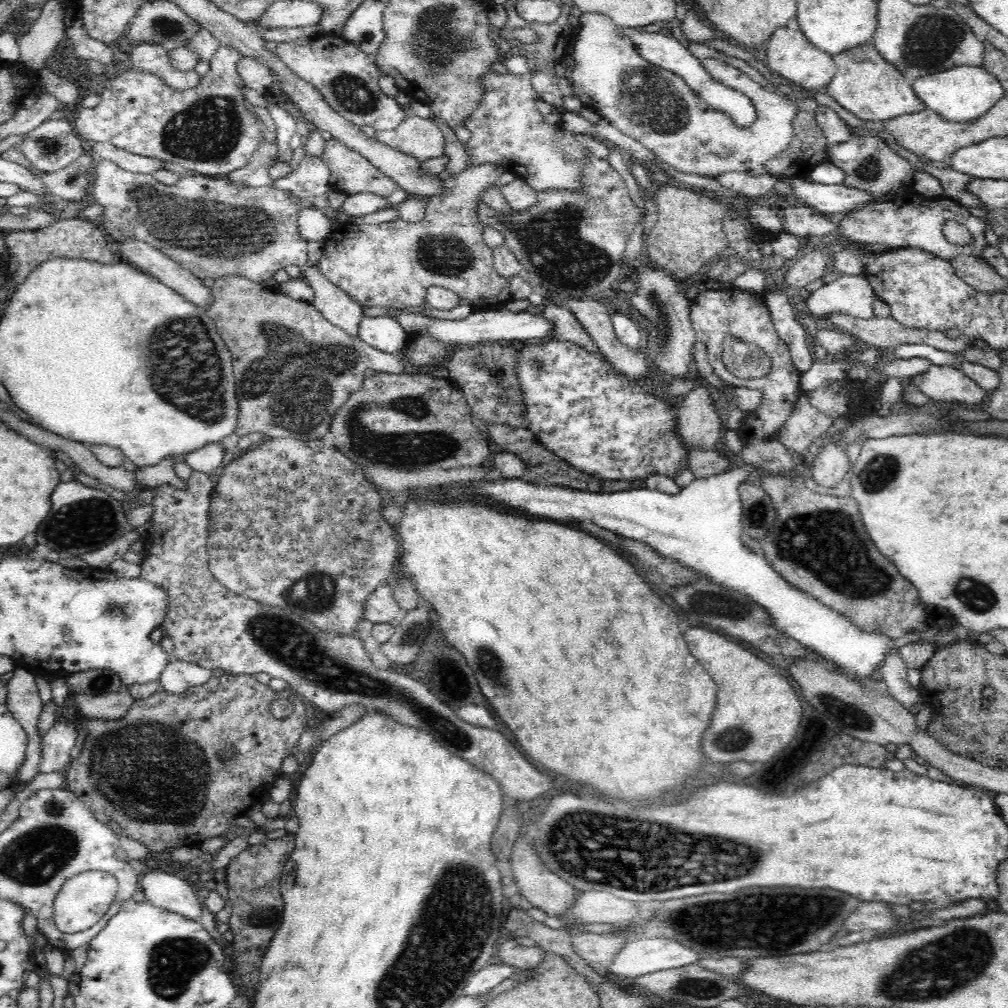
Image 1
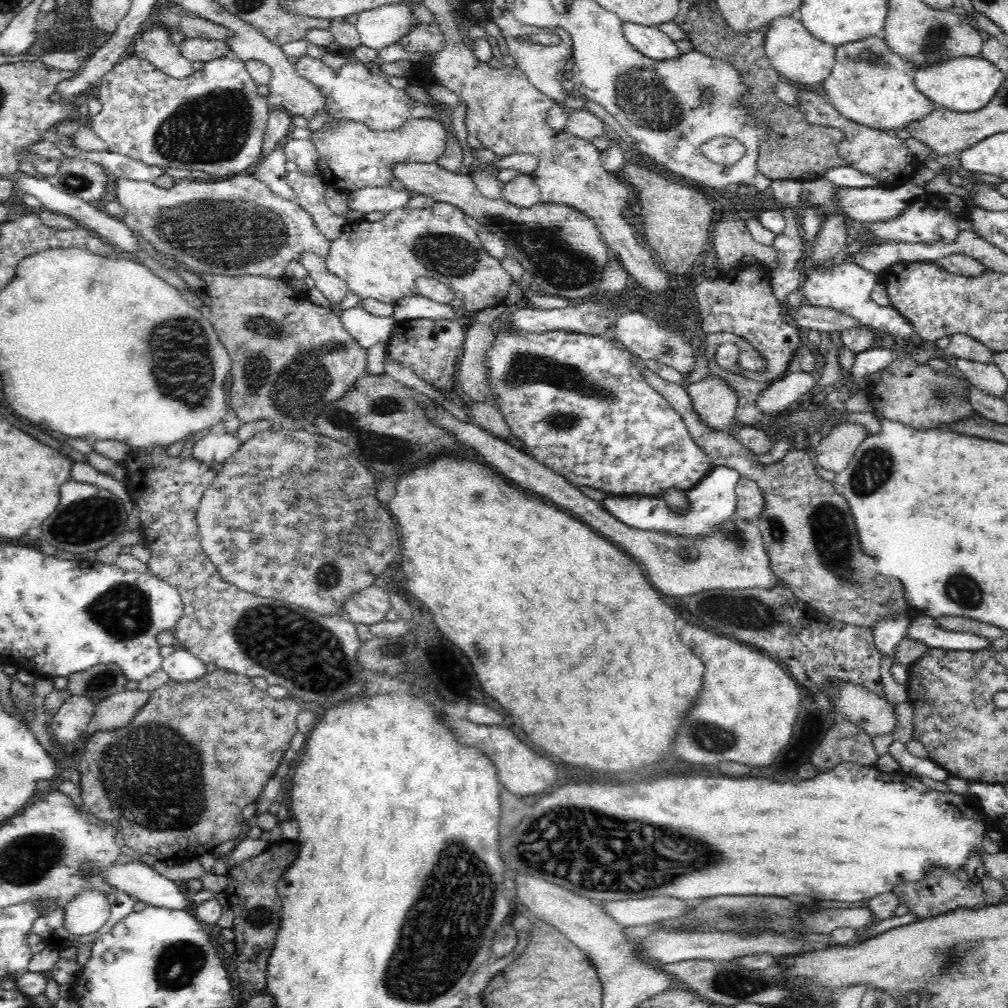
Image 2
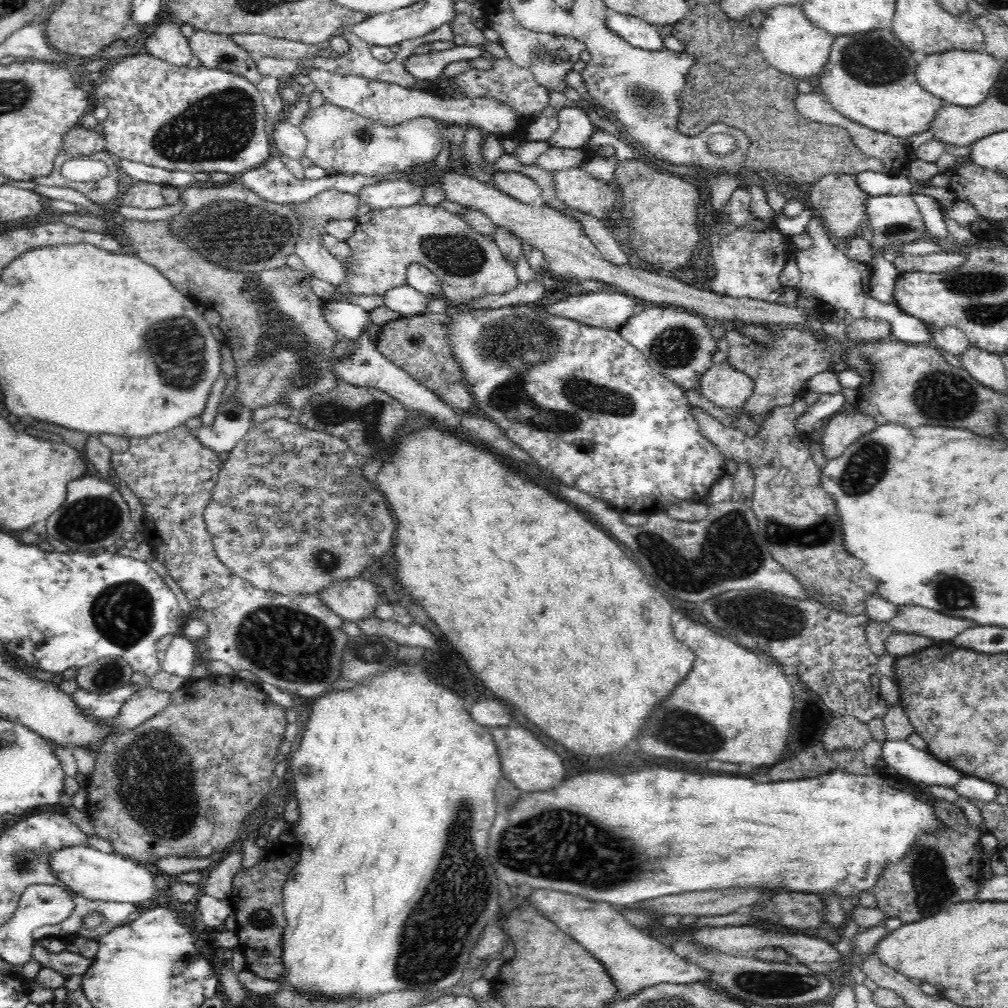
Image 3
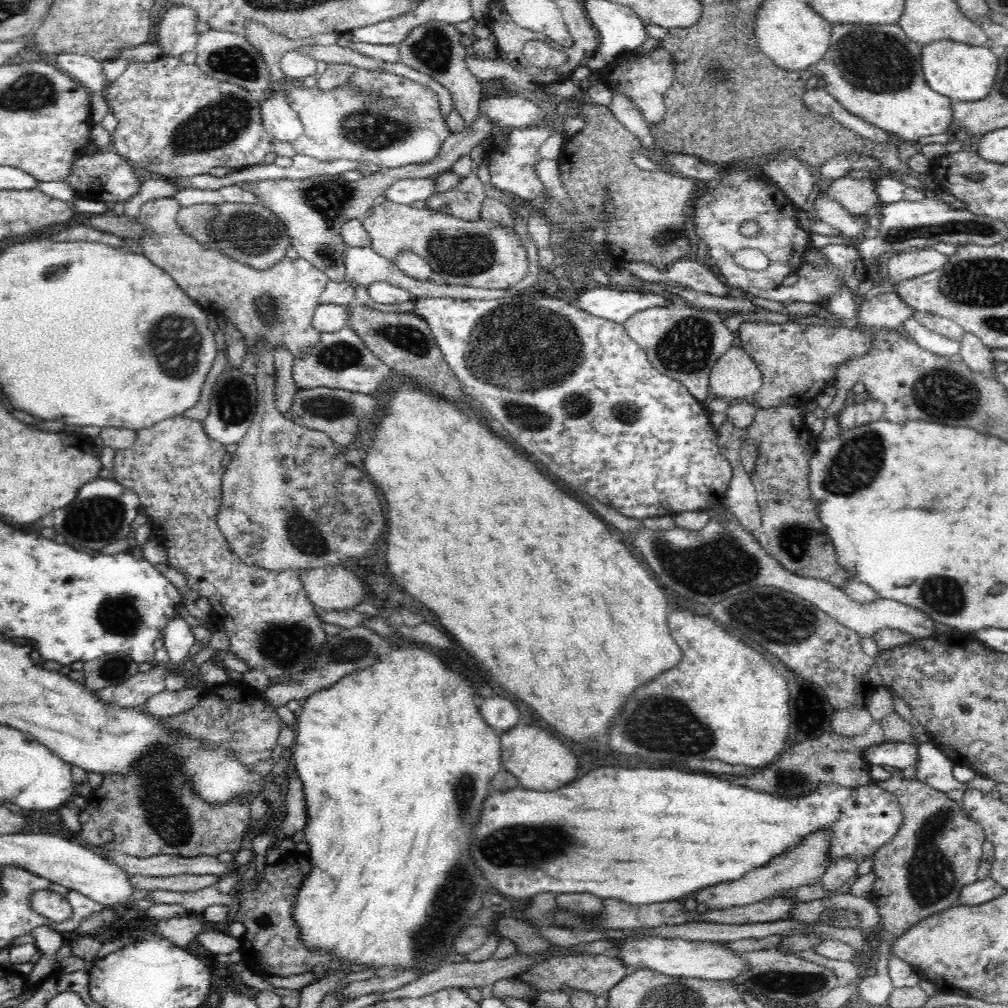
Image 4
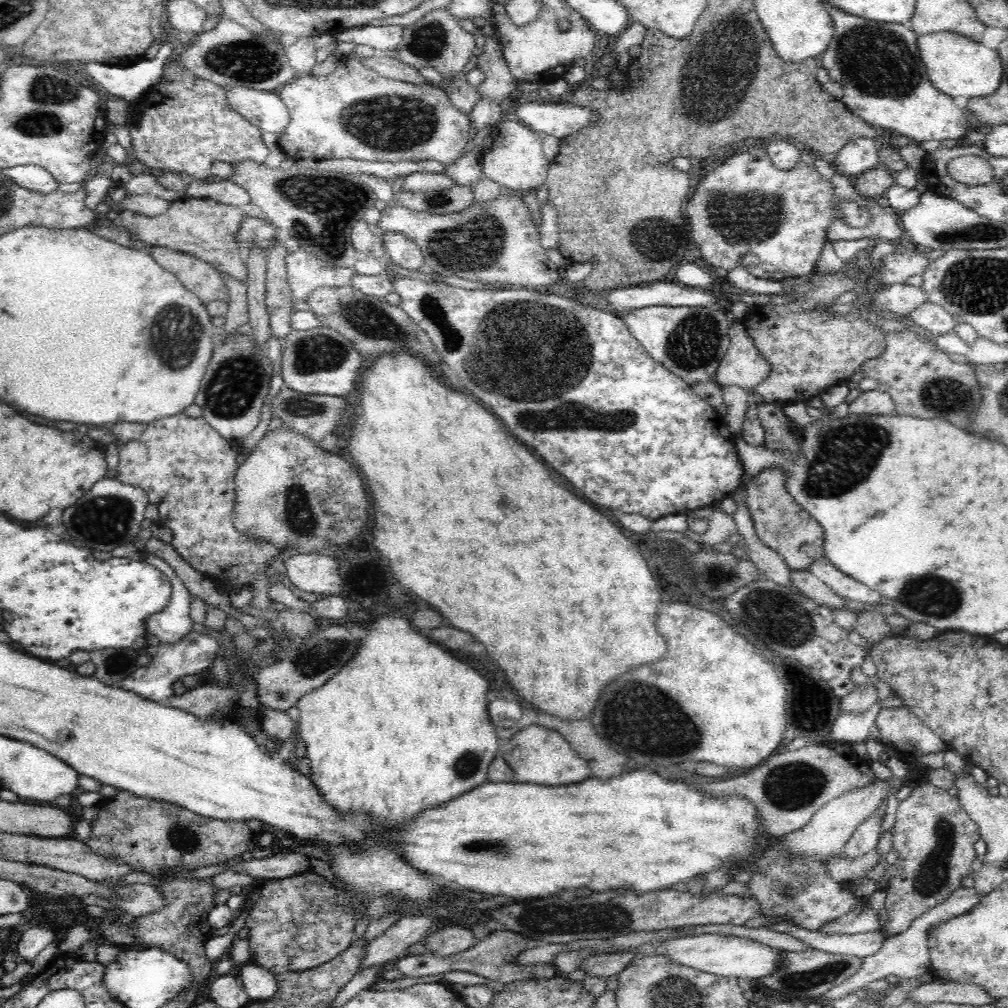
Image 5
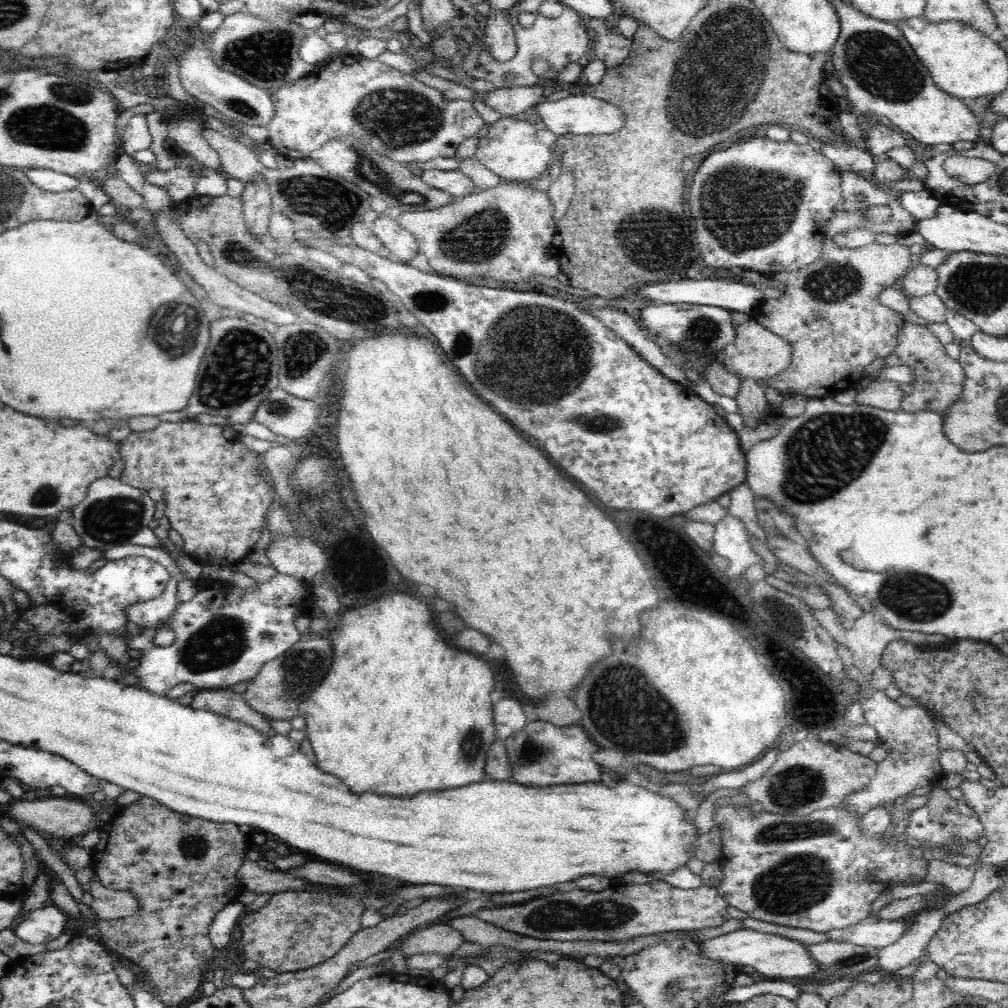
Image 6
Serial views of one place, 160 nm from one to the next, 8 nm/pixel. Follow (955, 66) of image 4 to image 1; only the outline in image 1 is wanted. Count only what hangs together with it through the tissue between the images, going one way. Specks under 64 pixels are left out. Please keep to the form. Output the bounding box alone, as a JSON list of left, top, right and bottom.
[911,66,1006,122]

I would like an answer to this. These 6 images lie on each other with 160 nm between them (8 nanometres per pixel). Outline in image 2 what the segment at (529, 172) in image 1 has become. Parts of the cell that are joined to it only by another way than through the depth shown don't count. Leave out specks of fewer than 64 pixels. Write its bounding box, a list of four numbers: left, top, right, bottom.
[434,31,670,294]

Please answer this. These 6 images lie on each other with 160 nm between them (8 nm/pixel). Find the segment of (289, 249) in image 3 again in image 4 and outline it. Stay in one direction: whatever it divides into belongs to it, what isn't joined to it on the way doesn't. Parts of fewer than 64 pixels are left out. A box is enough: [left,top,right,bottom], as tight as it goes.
[206,203,291,270]

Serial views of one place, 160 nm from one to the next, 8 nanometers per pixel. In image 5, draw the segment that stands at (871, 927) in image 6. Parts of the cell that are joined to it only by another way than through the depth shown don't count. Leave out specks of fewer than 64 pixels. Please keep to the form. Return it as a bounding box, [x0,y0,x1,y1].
[771,922,885,958]

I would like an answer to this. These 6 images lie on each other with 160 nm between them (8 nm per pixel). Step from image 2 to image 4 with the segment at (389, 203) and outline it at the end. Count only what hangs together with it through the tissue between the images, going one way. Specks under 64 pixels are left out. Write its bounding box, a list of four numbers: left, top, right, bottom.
[382,178,434,205]

